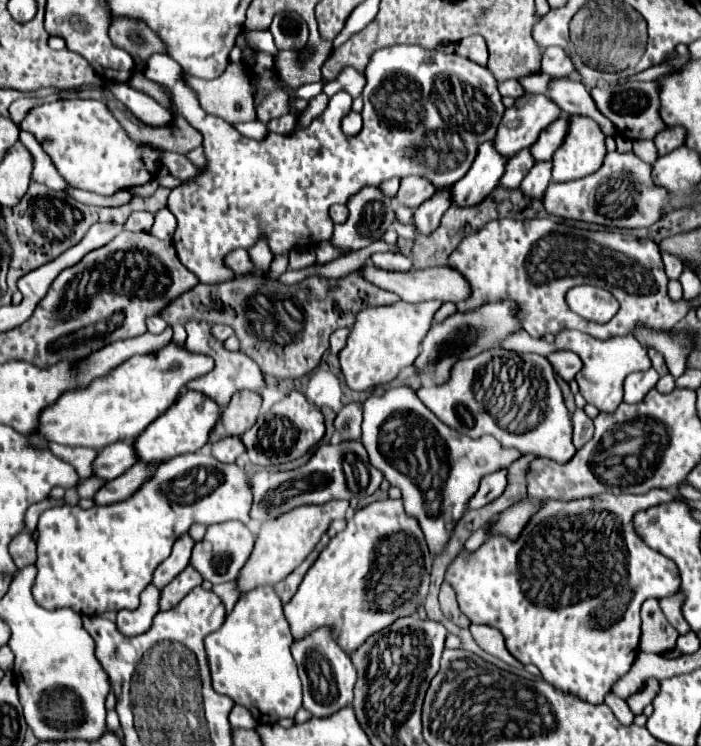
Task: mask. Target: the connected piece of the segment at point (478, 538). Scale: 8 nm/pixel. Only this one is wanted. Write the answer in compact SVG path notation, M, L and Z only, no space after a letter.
M480 528L480 530L476 530L476 532L468 538L466 548L468 548L468 550L476 550L486 538L488 538L488 530L486 530L486 528Z

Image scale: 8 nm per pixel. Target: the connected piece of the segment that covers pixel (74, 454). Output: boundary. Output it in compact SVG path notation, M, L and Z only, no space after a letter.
M50 444L50 450L54 456L58 456L60 460L68 462L74 466L74 470L78 472L78 476L82 480L90 478L90 468L92 468L92 460L98 454L92 448L70 448L70 446L60 446L60 444Z

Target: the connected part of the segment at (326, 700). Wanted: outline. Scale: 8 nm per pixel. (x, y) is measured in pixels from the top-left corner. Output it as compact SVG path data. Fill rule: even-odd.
M320 628L318 632L306 636L306 640L292 644L292 656L298 664L298 676L302 680L302 692L304 692L304 708L316 716L326 718L336 714L338 710L346 708L352 702L352 688L356 682L354 666L350 664L350 656L346 656L338 644L334 644L334 638L326 628Z

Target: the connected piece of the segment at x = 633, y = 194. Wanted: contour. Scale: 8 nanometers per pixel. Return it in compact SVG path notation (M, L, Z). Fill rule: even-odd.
M610 152L598 172L564 184L550 182L542 198L544 210L562 220L580 220L606 228L648 228L662 218L662 204L666 198L666 192L652 184L650 170L652 166L638 160L632 152Z

